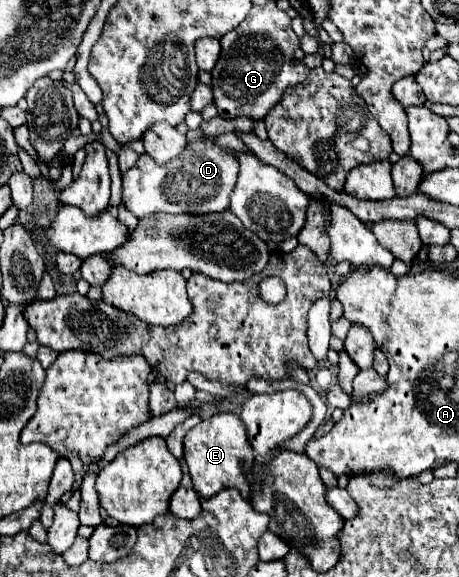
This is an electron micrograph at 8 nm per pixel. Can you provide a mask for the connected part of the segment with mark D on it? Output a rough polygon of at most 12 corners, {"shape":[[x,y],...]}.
{"shape":[[208,140],[122,174],[122,204],[152,212],[228,210],[232,150]]}

